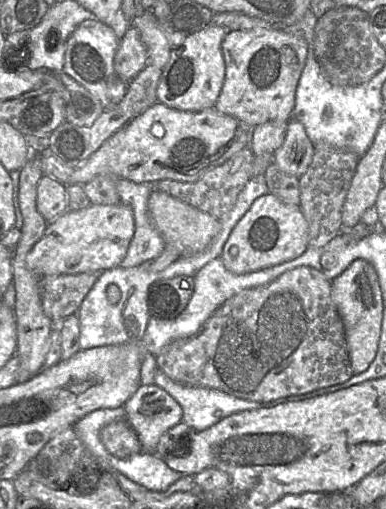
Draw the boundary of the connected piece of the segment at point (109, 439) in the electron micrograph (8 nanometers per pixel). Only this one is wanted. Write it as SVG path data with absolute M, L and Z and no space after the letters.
M127 419L115 420L104 426L100 439L108 452L120 459L143 451L137 433Z

